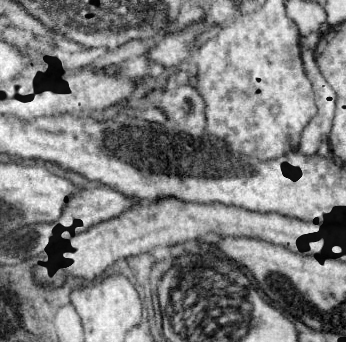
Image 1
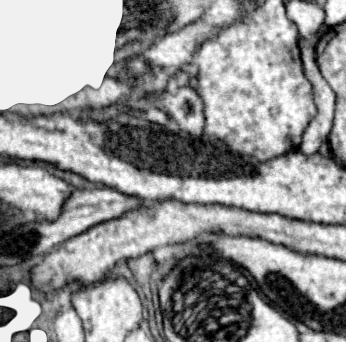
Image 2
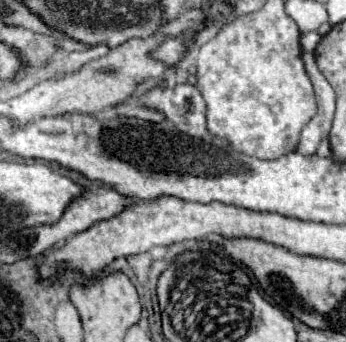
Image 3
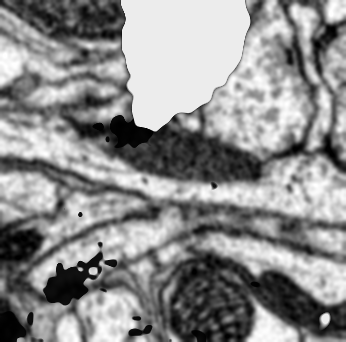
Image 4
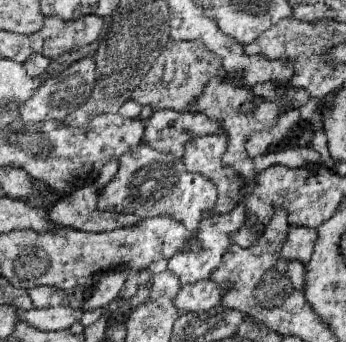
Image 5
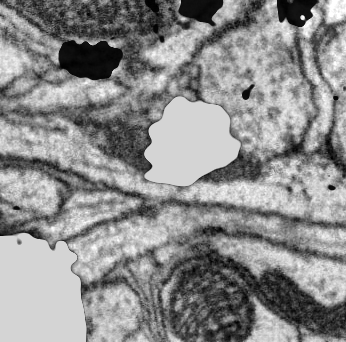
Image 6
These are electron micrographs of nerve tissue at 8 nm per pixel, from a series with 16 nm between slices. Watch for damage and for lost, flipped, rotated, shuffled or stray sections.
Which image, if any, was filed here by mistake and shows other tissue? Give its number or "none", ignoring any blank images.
5

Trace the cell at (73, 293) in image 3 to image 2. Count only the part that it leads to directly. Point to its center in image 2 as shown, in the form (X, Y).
(111, 309)

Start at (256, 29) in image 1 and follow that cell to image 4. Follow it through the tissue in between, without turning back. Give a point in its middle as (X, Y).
(254, 97)

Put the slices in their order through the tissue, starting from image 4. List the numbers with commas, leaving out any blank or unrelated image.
4, 6, 2, 1, 3

